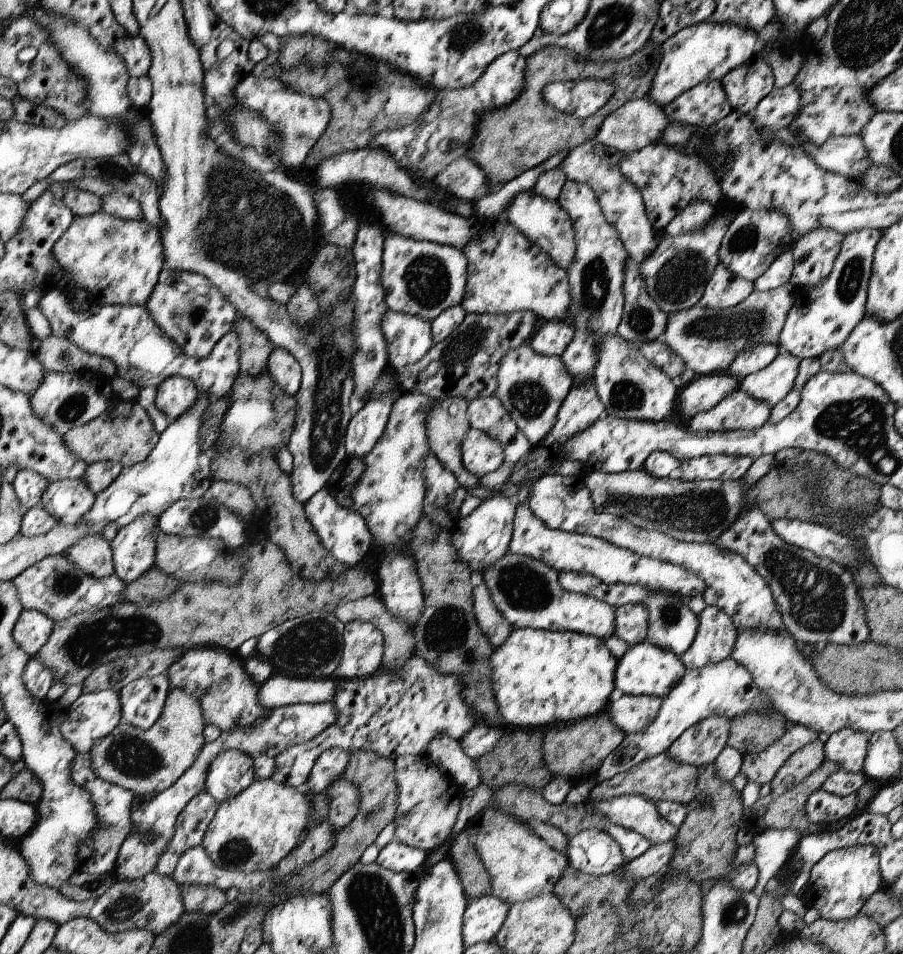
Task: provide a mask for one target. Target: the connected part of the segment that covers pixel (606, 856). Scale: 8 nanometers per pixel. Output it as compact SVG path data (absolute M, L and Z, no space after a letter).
M582 830L568 837L566 859L572 870L594 876L616 872L626 864L618 842L601 830Z

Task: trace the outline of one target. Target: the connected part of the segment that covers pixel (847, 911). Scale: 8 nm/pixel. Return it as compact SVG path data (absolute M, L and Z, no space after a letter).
M870 844L852 846L828 852L810 870L808 882L814 896L812 908L818 910L820 919L840 921L853 918L861 913L864 904L879 890L885 887L879 868L878 850Z

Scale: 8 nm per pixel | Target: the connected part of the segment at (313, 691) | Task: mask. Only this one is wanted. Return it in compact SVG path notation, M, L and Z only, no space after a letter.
M274 676L260 685L258 697L268 710L295 703L333 702L338 684L332 677L301 679Z

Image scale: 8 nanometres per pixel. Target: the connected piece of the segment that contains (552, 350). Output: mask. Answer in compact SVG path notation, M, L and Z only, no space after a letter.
M546 320L546 323L536 332L535 336L529 339L530 347L534 352L545 356L558 356L566 350L566 346L572 342L574 328L570 322L564 320Z

